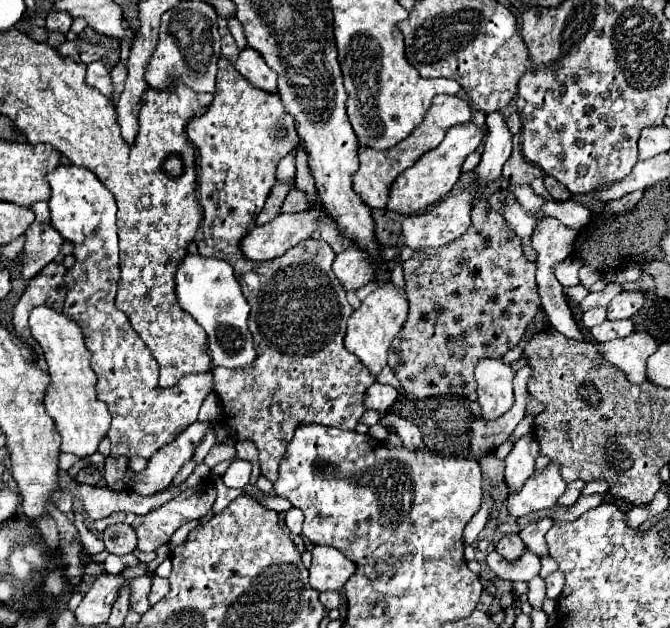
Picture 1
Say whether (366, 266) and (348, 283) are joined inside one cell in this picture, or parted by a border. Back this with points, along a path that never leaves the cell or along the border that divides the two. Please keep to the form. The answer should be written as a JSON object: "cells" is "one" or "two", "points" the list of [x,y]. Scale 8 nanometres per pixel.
{"cells":"one","points":[[358,277]]}

